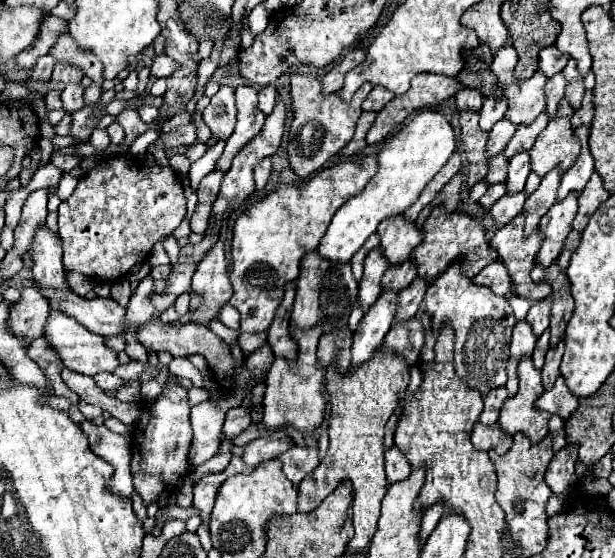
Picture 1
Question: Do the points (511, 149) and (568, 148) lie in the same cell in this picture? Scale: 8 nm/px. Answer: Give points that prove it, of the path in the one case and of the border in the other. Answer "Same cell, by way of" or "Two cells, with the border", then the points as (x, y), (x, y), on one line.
Two cells, with the border (529, 151), (534, 146), (534, 142), (536, 142), (540, 132), (548, 125), (549, 119)

